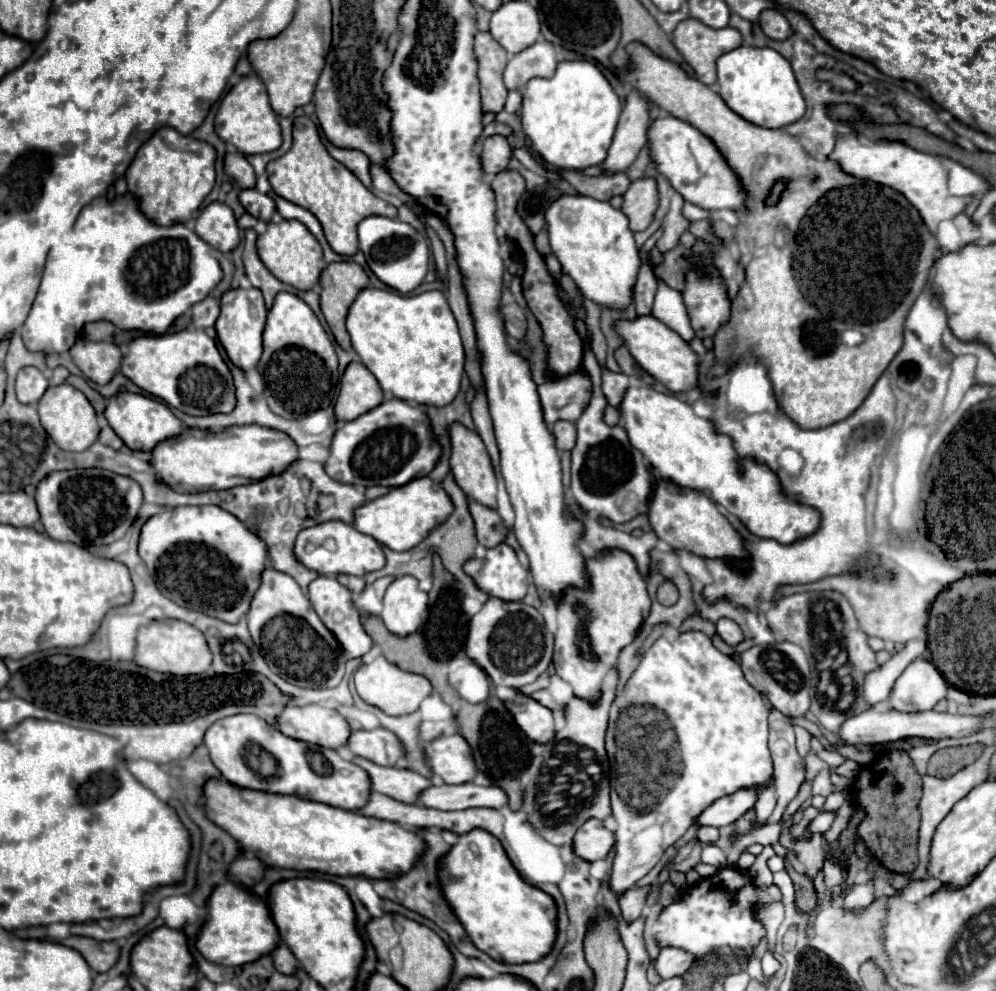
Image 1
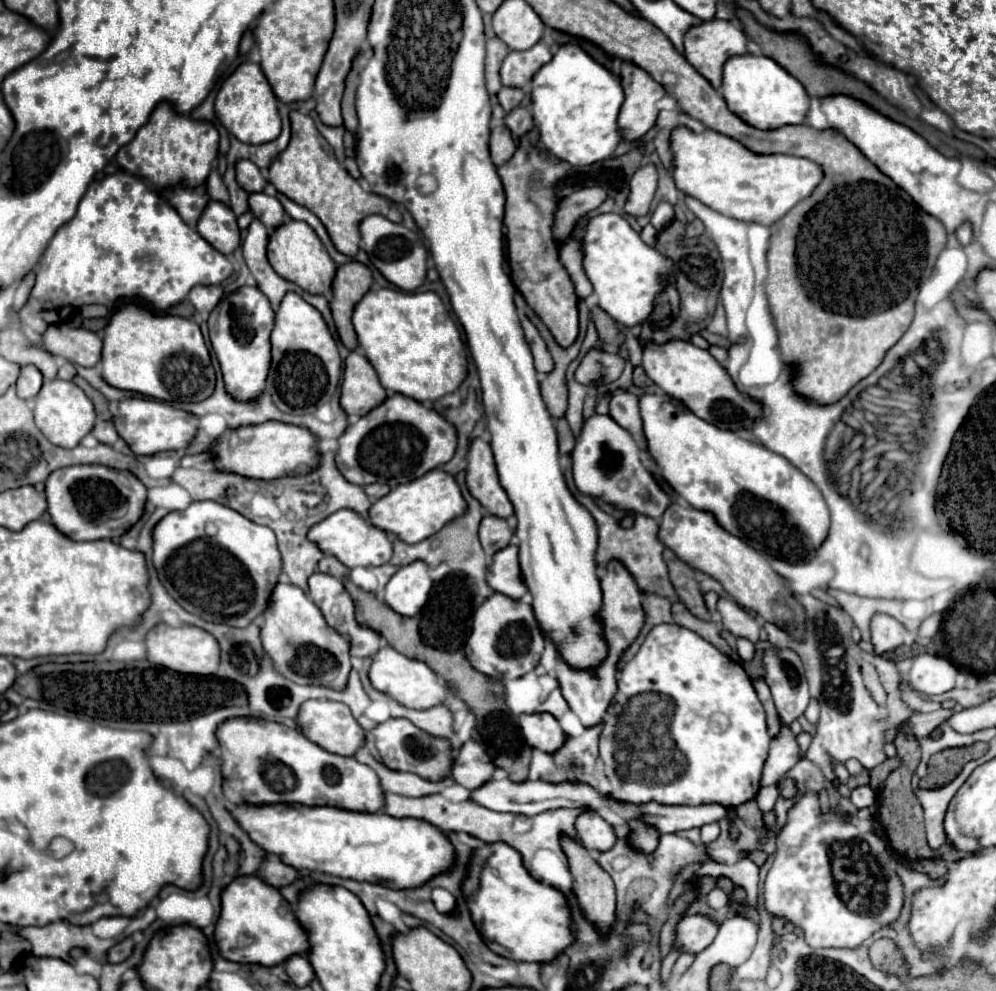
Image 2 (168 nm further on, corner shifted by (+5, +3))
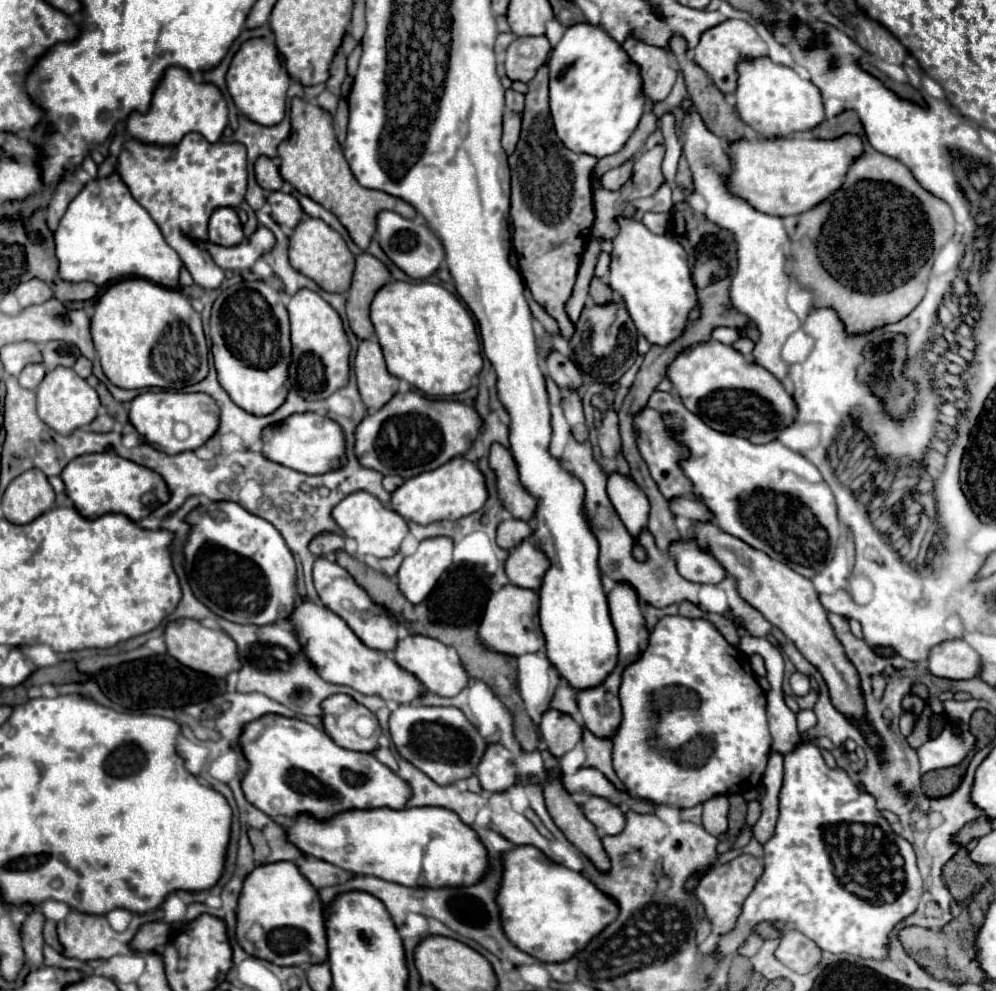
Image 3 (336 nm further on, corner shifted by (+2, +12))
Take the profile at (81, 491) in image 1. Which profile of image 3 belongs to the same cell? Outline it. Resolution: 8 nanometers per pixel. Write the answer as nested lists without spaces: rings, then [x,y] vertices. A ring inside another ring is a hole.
[[[84,454],[68,462],[68,466],[60,474],[64,486],[66,486],[66,496],[74,502],[74,508],[84,516],[84,518],[98,518],[102,514],[124,514],[132,522],[138,522],[146,518],[156,506],[164,504],[168,500],[168,488],[156,472],[120,458],[116,454]],[[152,492],[156,502],[144,504],[142,496]]]

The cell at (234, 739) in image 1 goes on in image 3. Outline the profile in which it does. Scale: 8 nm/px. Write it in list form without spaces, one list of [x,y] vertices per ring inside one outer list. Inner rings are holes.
[[[264,714],[258,720],[244,724],[240,748],[248,760],[242,792],[250,804],[272,818],[294,818],[300,812],[330,818],[350,808],[386,806],[400,810],[408,802],[408,784],[404,784],[388,766],[380,764],[376,756],[340,748],[322,728],[298,718]]]

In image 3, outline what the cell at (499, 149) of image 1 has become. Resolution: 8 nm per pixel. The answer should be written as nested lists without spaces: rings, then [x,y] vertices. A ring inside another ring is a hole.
[[[516,112],[504,114],[504,134],[502,134],[502,148],[506,154],[512,154],[520,136],[520,116]]]

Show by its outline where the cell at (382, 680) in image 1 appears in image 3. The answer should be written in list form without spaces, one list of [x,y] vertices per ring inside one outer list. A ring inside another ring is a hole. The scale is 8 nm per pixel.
[[[408,636],[404,640],[398,640],[394,648],[394,662],[408,674],[416,676],[418,682],[436,696],[456,696],[468,684],[466,670],[460,664],[448,662],[448,648],[428,636]]]

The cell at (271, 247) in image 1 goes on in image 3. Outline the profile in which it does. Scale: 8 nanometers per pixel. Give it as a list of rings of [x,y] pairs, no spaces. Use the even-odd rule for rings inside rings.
[[[304,216],[290,236],[288,256],[290,256],[292,268],[302,272],[310,280],[314,280],[322,290],[344,294],[350,288],[350,278],[354,272],[354,256],[346,248],[346,242],[342,240],[342,236],[336,230],[332,230],[326,222]]]

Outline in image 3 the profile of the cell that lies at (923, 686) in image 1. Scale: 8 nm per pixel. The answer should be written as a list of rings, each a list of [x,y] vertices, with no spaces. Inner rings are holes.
[[[964,640],[942,642],[930,650],[928,670],[940,678],[968,680],[980,672],[978,654]]]

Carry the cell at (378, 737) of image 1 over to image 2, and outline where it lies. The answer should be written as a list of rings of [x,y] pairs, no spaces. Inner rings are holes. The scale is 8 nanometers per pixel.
[[[387,719],[385,723],[377,725],[367,733],[365,747],[369,753],[395,771],[411,771],[419,777],[425,777],[427,781],[443,781],[451,777],[453,769],[453,749],[451,741],[443,737],[433,737],[425,733],[423,729],[417,729],[409,719]]]

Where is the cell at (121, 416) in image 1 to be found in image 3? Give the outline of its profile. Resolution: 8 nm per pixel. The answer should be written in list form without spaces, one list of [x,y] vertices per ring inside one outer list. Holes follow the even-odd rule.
[[[142,392],[130,402],[130,424],[138,430],[138,434],[156,450],[166,454],[178,454],[184,450],[196,450],[202,446],[218,428],[218,404],[208,394],[178,394],[178,392]],[[184,422],[190,428],[190,436],[186,440],[178,440],[174,436],[174,426]]]

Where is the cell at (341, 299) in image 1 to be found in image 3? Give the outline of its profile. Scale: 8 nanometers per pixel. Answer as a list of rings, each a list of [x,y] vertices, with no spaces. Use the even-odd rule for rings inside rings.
[[[368,252],[356,256],[356,270],[346,300],[346,316],[352,332],[360,340],[374,336],[374,328],[368,318],[368,306],[376,290],[382,288],[388,280],[390,280],[390,272],[378,258],[374,258]]]

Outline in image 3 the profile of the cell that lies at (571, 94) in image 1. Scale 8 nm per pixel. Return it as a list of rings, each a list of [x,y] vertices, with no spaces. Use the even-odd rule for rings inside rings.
[[[592,24],[570,26],[548,58],[550,114],[562,144],[596,158],[618,152],[644,112],[642,82],[636,64],[604,30]]]

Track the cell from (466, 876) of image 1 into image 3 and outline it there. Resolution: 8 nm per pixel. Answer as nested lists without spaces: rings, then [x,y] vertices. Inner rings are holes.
[[[514,846],[502,854],[502,880],[496,894],[496,904],[502,914],[506,938],[522,952],[540,962],[564,962],[572,958],[612,916],[616,904],[608,900],[580,872],[572,872],[554,864],[534,846]]]

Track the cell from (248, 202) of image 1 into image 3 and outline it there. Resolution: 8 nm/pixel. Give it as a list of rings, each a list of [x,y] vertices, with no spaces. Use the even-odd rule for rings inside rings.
[[[280,190],[270,192],[266,196],[266,202],[270,206],[270,216],[278,222],[278,224],[286,224],[288,228],[294,228],[300,218],[302,218],[302,208],[298,204],[298,200],[292,194],[284,194]]]

